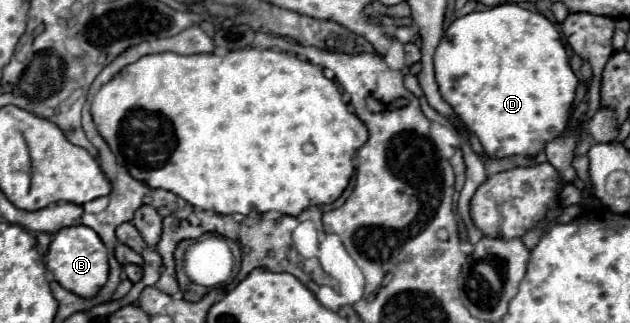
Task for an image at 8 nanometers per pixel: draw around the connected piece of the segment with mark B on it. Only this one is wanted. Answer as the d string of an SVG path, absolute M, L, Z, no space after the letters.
M76 224L76 226L68 226L68 228L62 228L60 232L56 232L52 236L48 254L44 258L46 258L48 270L54 274L54 280L62 288L70 290L76 296L84 296L86 300L96 296L96 292L100 292L100 288L108 280L110 266L108 266L106 246L102 244L100 236L88 226Z

